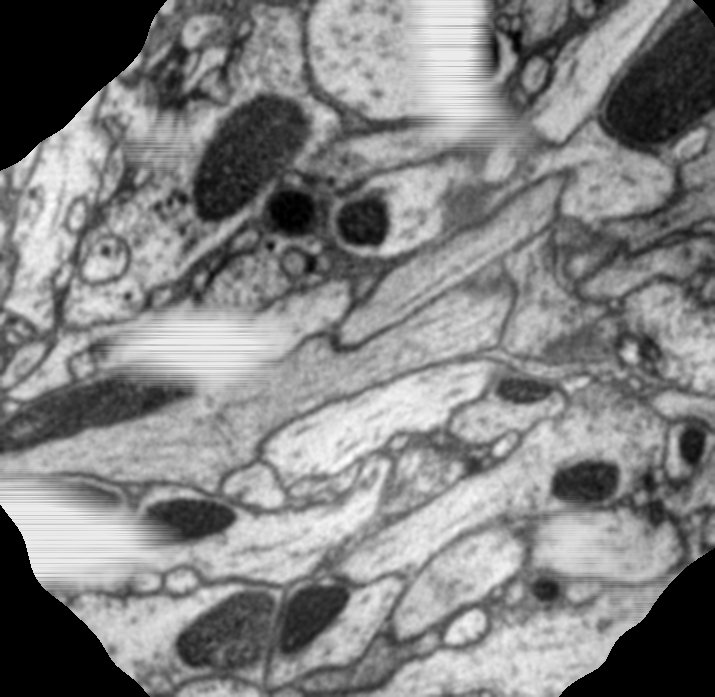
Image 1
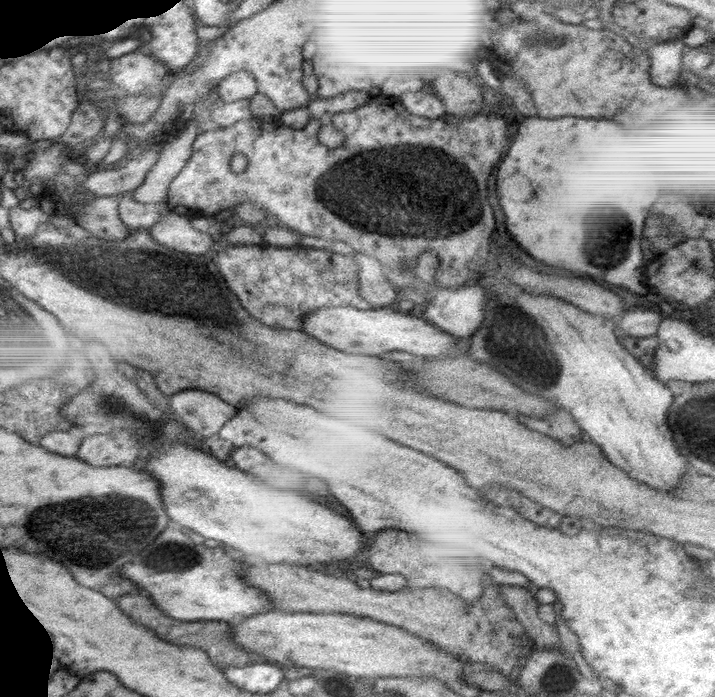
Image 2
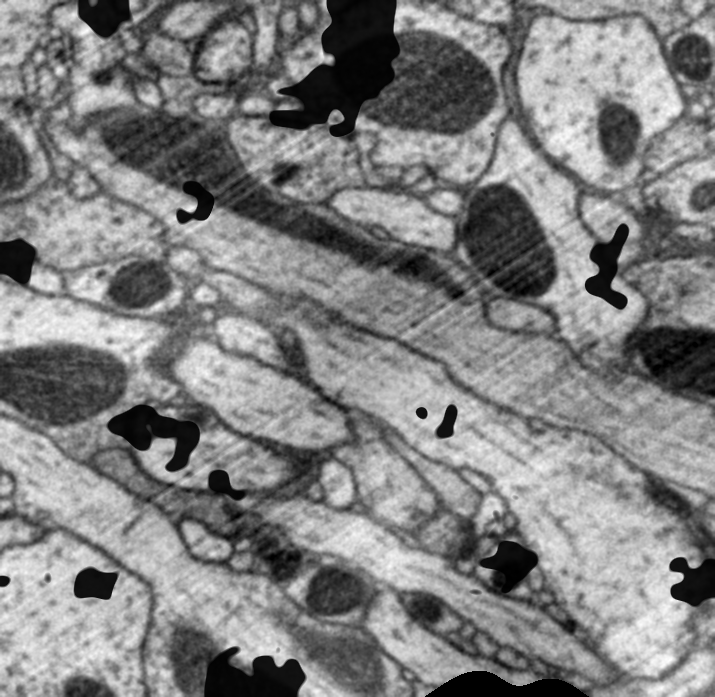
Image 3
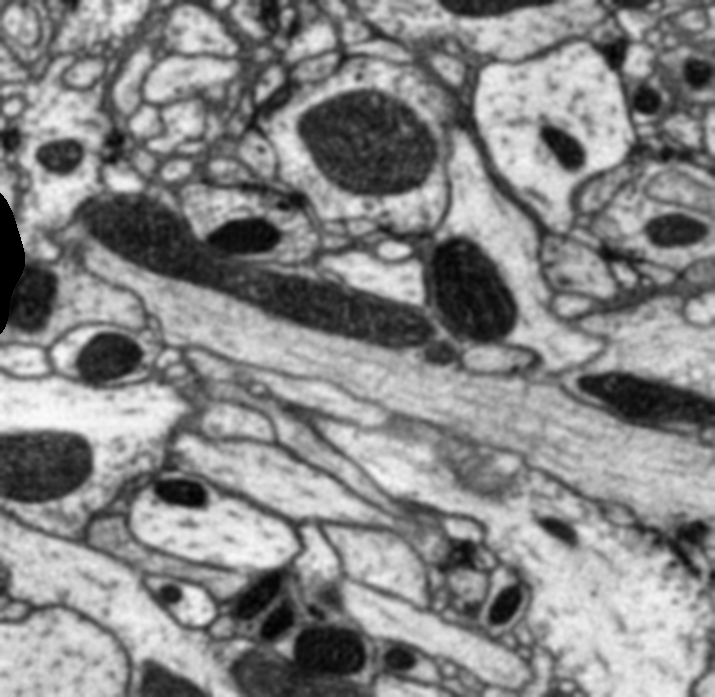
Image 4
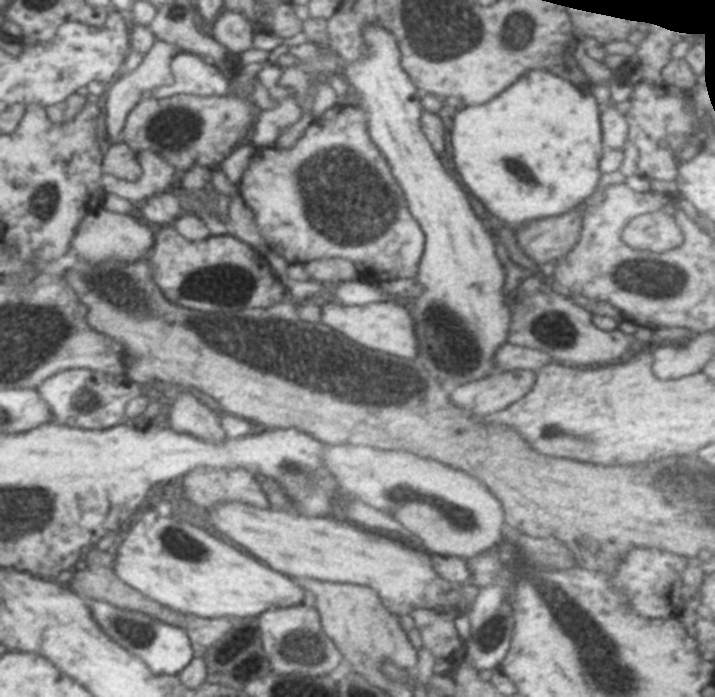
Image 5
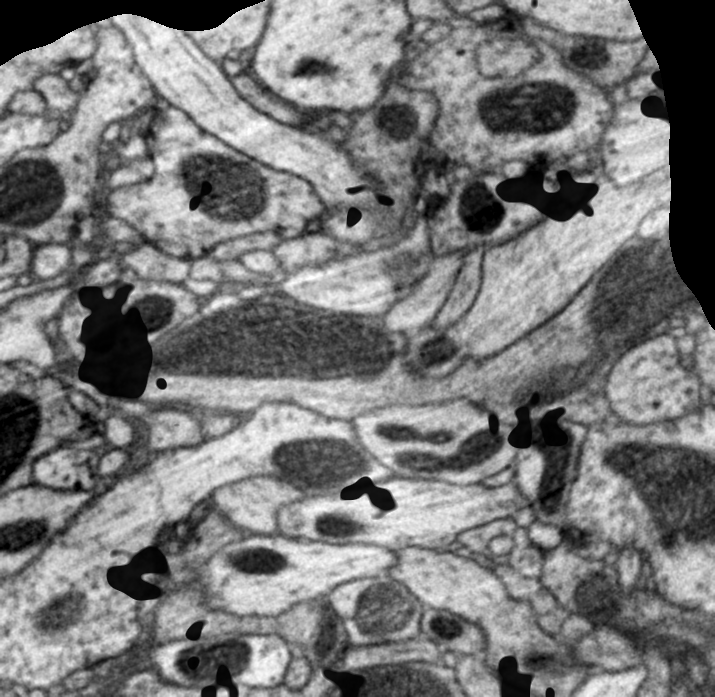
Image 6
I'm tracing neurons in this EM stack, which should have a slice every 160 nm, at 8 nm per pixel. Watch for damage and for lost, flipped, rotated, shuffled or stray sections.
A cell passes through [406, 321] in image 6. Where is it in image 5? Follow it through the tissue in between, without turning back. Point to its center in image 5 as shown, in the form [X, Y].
[509, 357]

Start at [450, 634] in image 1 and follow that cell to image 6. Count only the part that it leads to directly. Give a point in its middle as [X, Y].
[263, 660]

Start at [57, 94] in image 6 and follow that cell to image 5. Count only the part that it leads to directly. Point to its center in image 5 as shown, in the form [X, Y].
[232, 30]

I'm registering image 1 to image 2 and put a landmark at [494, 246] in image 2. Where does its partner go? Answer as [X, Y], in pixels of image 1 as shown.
[365, 129]

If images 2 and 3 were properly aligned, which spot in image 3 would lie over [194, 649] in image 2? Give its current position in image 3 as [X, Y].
[145, 514]

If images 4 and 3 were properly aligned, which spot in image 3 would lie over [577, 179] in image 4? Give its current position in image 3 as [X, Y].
[622, 136]

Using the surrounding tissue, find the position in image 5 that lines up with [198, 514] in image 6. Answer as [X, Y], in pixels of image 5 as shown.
[177, 490]

